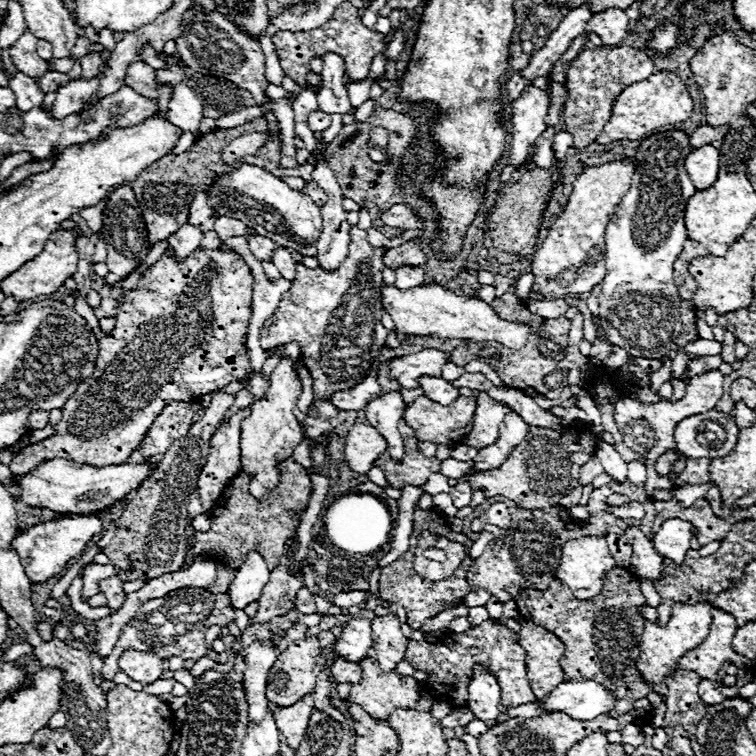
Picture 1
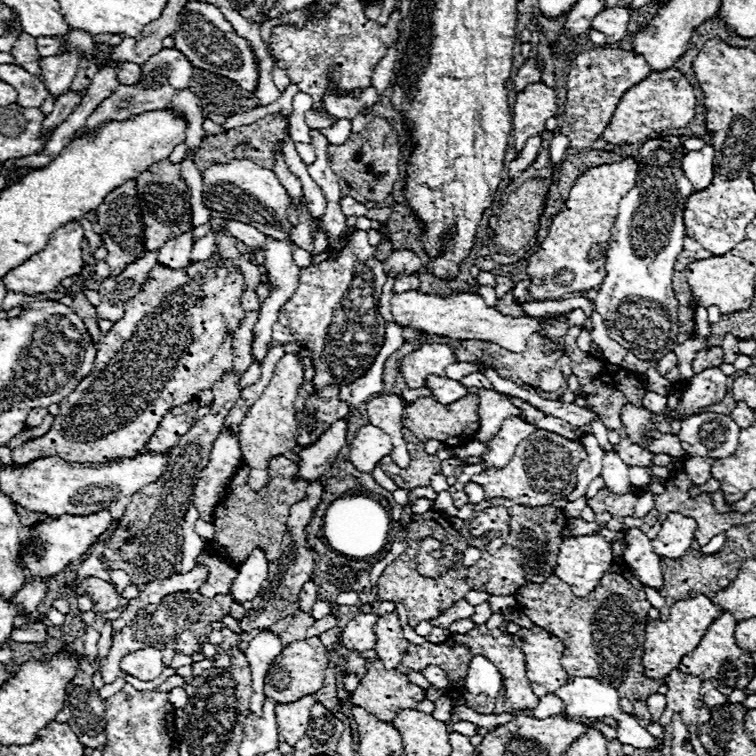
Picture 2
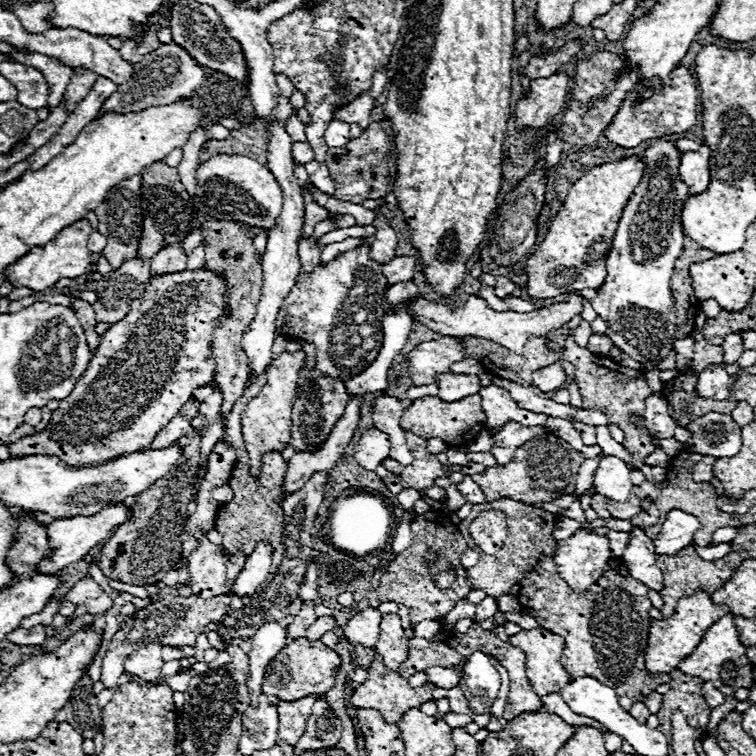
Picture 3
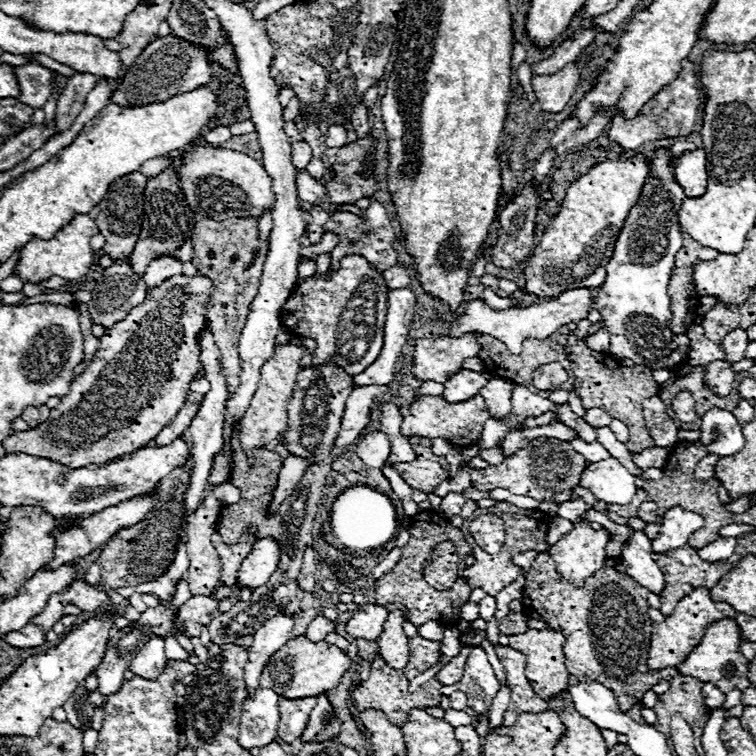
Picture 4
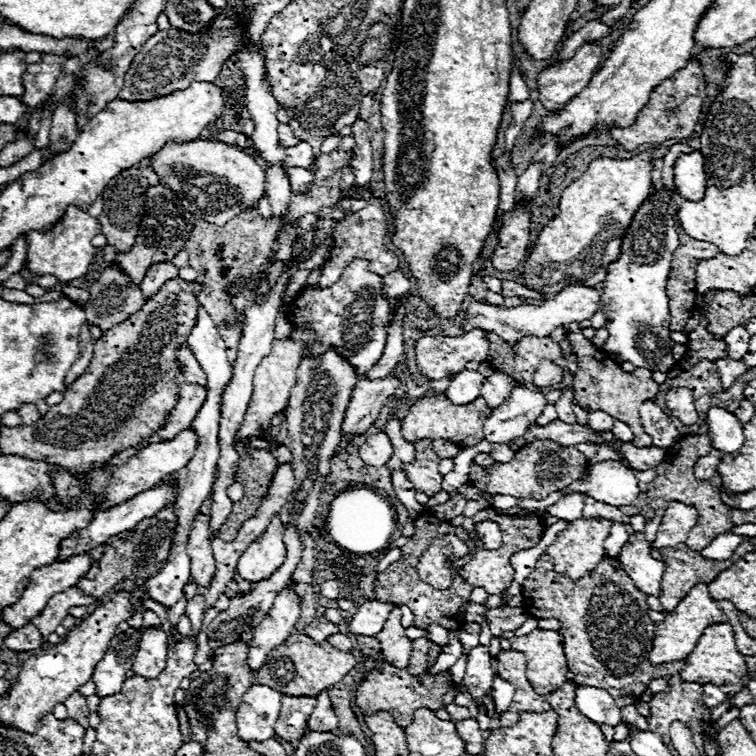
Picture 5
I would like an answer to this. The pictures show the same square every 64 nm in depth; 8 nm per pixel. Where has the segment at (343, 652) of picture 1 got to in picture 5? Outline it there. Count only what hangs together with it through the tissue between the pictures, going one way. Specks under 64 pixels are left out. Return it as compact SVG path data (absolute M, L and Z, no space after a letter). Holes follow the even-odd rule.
M370 600L358 606L358 612L352 616L352 620L348 622L348 630L352 634L364 634L364 636L376 636L384 622L388 620L388 614L394 606L392 604L384 604L378 600Z

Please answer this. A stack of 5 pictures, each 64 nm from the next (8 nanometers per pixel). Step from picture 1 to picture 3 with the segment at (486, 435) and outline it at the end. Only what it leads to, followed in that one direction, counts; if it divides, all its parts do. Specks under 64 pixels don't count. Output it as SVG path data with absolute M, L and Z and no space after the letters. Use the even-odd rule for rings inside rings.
M490 384L488 388L480 388L482 412L486 414L486 428L494 430L506 424L508 420L516 420L524 426L542 426L546 420L545 414L536 414L522 410L506 390Z

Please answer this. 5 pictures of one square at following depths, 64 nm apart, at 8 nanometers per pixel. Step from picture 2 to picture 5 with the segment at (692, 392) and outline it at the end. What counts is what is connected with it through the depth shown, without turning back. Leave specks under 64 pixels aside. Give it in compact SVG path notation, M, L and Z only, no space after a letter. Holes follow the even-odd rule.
M732 358L716 360L716 368L718 368L718 376L722 380L722 388L724 390L728 390L732 386L732 382L748 370L742 360L732 360Z

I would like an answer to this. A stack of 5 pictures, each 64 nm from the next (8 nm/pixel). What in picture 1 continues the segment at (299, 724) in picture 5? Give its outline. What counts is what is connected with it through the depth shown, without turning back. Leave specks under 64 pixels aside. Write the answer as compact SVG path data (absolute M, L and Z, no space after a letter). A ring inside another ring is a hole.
M310 694L302 696L290 708L276 708L276 706L272 706L274 722L276 722L278 730L286 736L286 744L292 750L296 750L300 746L300 742L302 742L302 738L306 734L312 708L314 708L314 704L312 704L312 696Z

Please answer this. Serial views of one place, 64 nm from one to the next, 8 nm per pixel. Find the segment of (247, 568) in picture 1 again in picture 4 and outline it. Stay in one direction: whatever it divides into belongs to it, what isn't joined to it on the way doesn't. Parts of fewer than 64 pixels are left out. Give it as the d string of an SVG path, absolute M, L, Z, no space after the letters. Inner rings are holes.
M262 538L252 546L252 552L246 556L238 570L236 586L242 588L258 588L268 582L278 566L280 548L274 538Z

